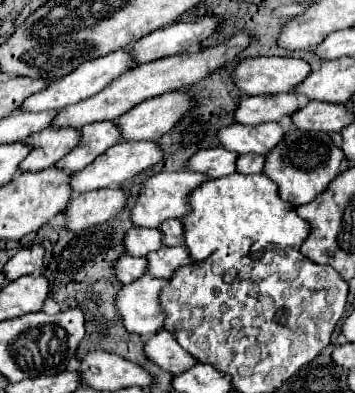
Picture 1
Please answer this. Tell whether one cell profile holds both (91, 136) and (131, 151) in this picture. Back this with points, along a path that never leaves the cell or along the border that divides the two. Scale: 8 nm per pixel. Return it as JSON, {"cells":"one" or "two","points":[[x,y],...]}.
{"cells":"two","points":[[72,175],[79,172],[79,170],[84,170],[111,146],[117,145],[117,142],[122,141]]}

